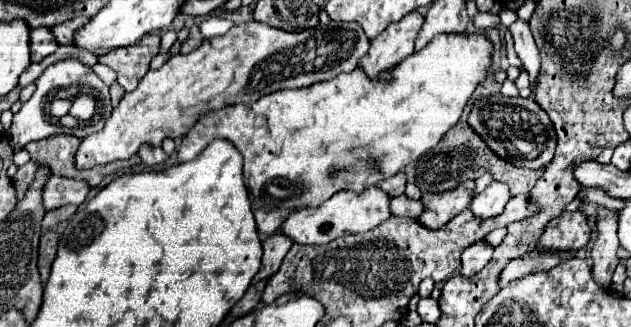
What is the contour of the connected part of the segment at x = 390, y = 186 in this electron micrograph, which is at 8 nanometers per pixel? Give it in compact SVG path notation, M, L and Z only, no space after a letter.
M399 171L397 175L381 181L381 189L385 189L385 193L395 197L395 195L401 195L405 191L405 183L407 183L407 177L403 171Z

